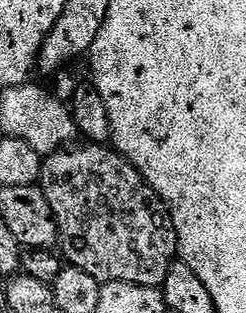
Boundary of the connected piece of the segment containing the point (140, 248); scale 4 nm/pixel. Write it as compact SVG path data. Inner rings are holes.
M100 143L82 144L82 147L70 145L55 151L41 164L39 183L57 218L59 247L64 258L102 281L161 287L179 255L177 229L169 208L120 151Z

